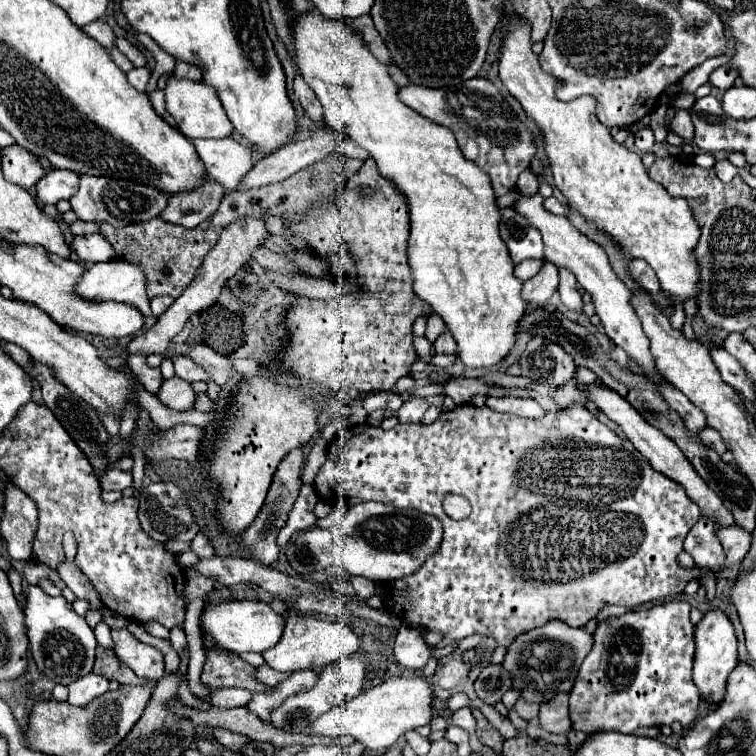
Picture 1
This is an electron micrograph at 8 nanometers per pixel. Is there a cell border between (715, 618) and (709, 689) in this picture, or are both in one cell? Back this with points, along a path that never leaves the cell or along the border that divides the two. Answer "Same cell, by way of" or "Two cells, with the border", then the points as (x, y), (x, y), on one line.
Same cell, by way of (718, 647), (709, 686)

